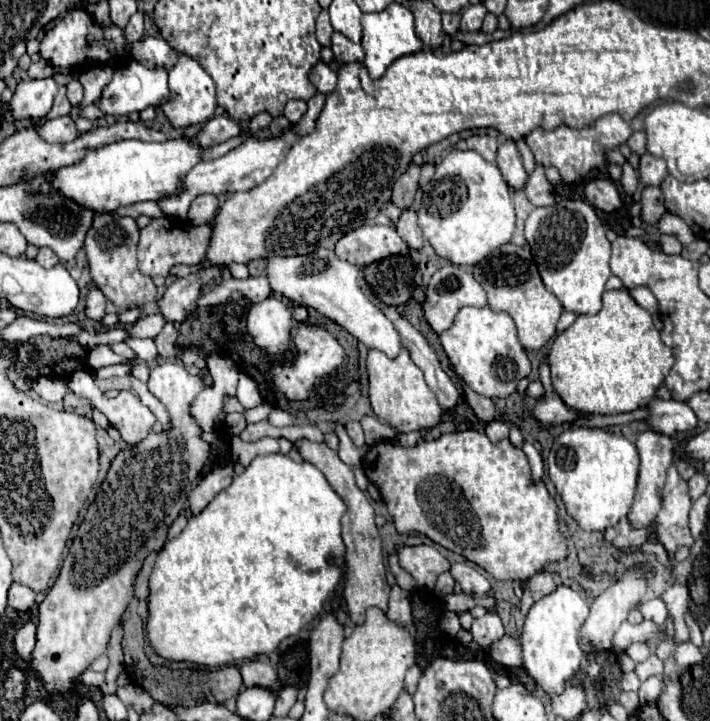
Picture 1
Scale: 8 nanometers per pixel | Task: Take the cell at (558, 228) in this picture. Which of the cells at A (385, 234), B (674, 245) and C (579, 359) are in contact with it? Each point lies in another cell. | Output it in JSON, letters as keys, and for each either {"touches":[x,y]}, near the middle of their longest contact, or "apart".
{"A":"apart","B":"apart","C":{"touches":[600,308]}}

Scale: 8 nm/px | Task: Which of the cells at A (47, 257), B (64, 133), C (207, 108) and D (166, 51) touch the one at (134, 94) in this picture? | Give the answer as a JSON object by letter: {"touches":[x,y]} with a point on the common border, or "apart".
{"A":"apart","B":"apart","C":{"touches":[169,89]},"D":{"touches":[147,64]}}

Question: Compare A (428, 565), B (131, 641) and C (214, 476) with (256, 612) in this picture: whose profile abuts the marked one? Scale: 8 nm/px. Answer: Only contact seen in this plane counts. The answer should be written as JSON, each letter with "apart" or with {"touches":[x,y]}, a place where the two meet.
{"A":"apart","B":{"touches":[223,664]},"C":{"touches":[213,497]}}

